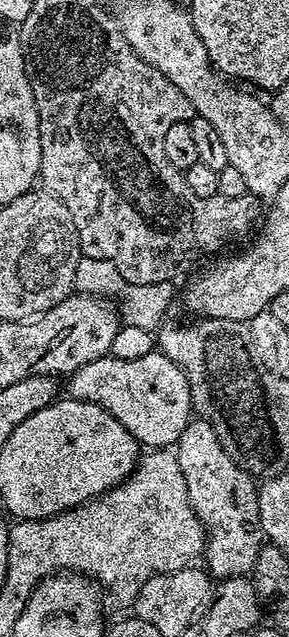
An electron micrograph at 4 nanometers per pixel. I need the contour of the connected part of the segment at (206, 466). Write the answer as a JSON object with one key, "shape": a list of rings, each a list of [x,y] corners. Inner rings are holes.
{"shape":[[[207,420],[189,421],[174,447],[174,453],[185,476],[192,510],[206,530],[208,525],[212,533],[212,539],[209,537],[206,542],[209,575],[216,580],[247,575],[255,567],[262,545],[257,483],[224,451],[216,427]]]}

